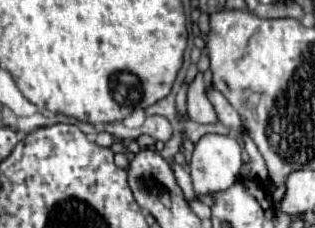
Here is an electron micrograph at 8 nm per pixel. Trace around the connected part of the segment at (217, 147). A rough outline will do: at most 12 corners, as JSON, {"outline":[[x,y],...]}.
{"outline":[[204,135],[190,159],[198,197],[240,179],[242,147]]}

